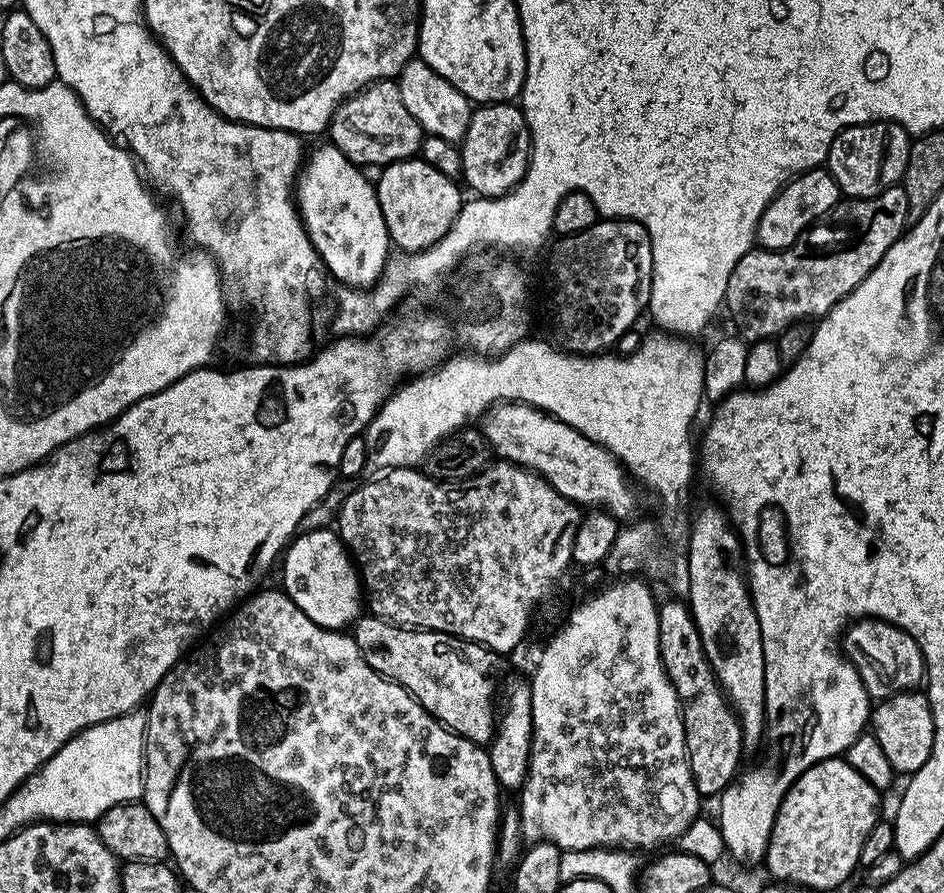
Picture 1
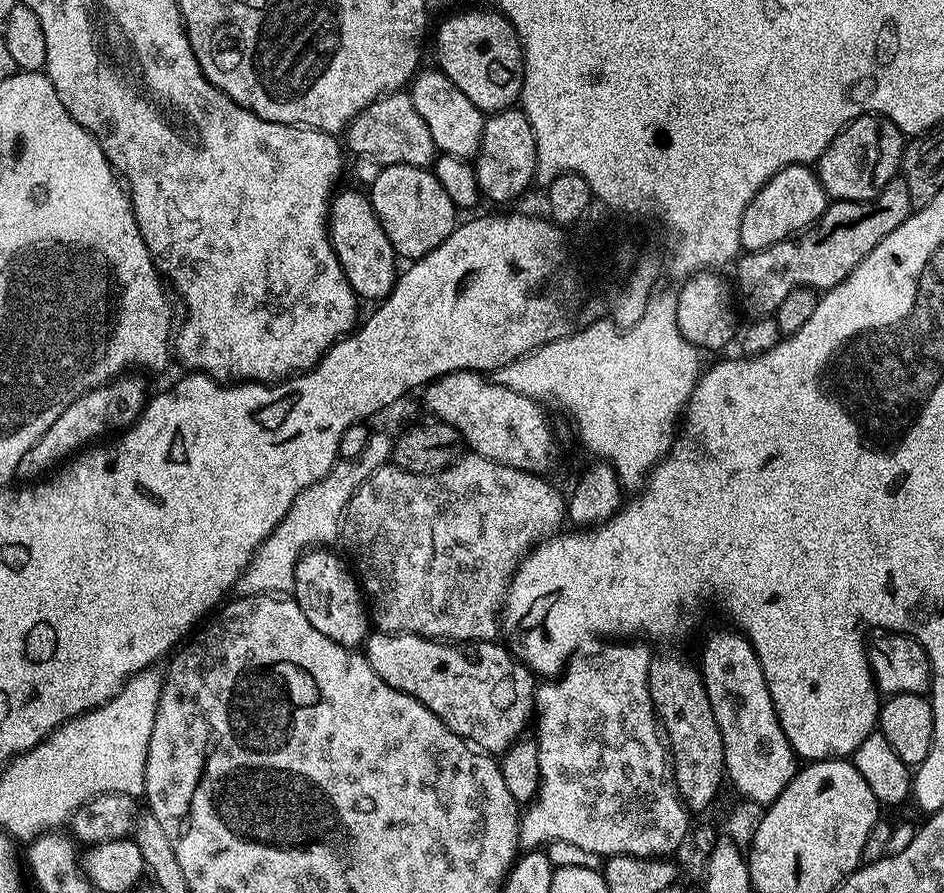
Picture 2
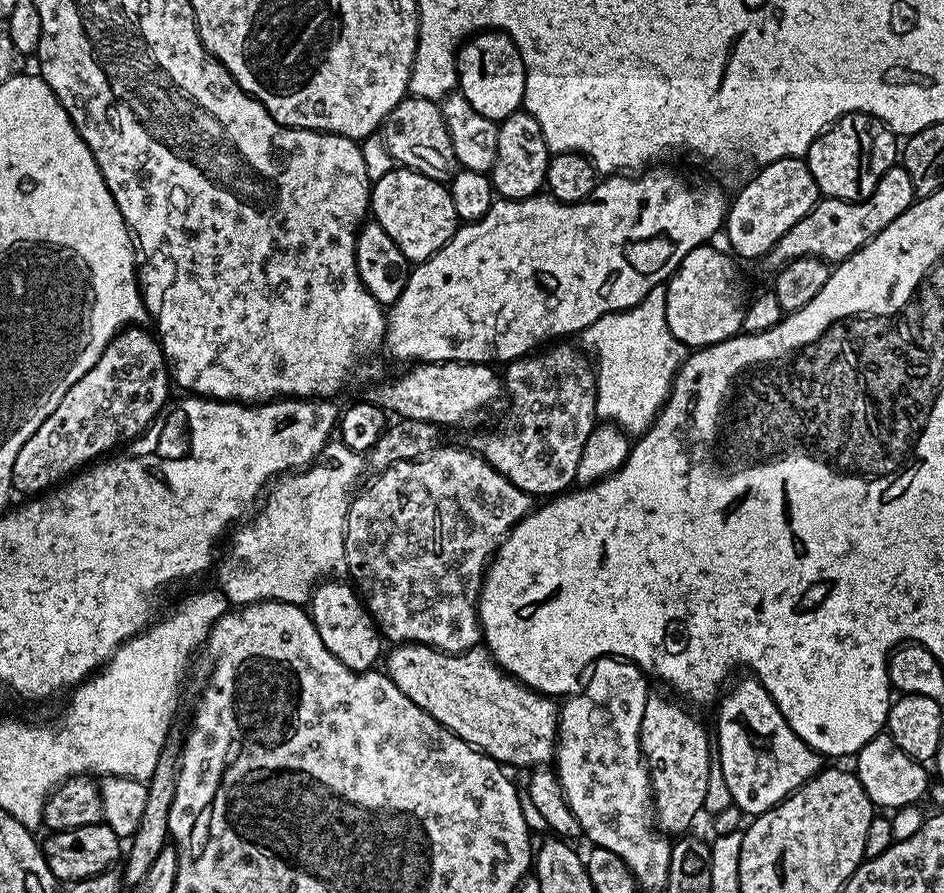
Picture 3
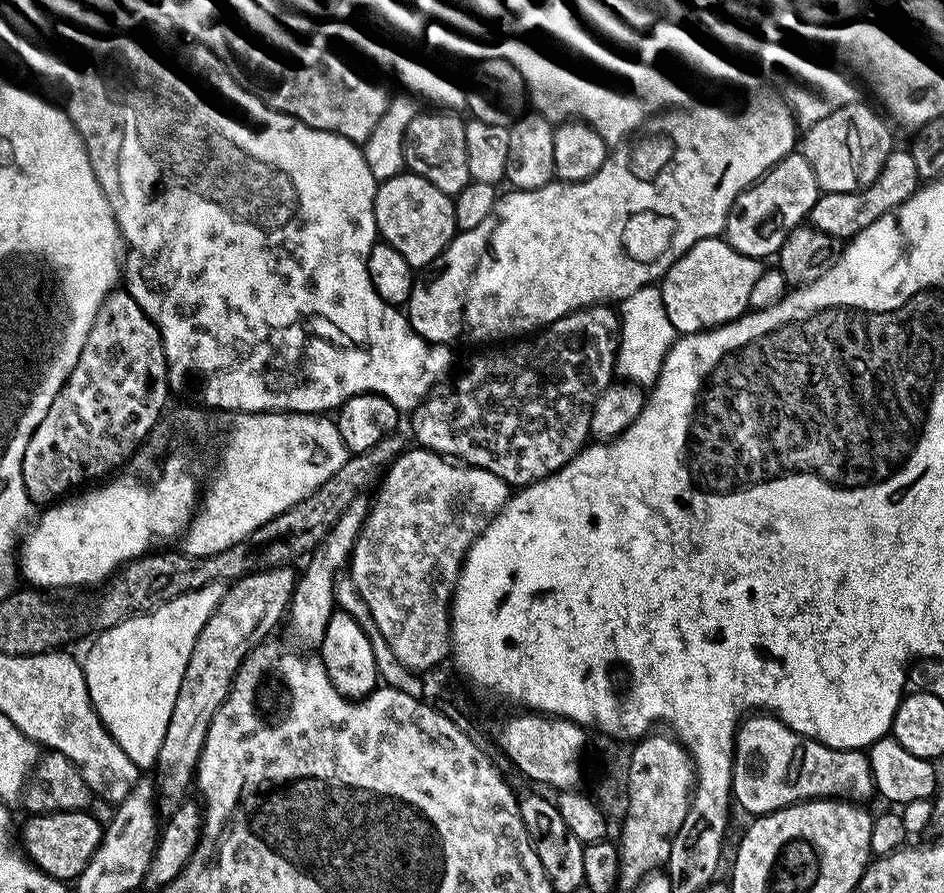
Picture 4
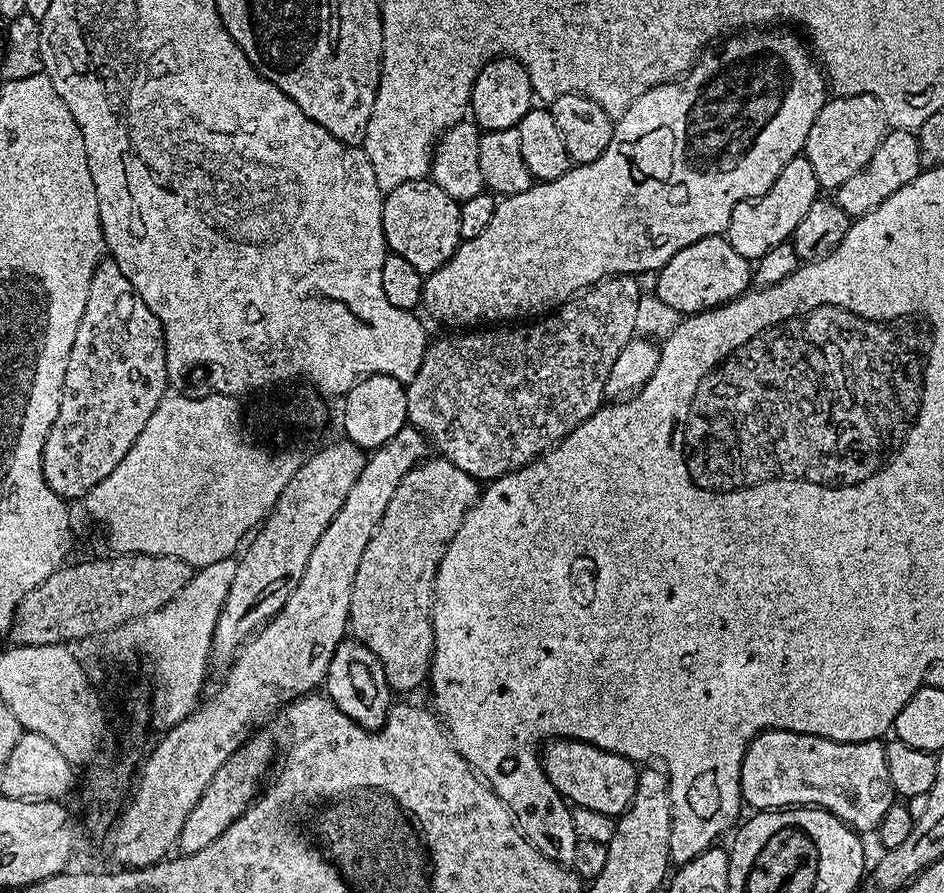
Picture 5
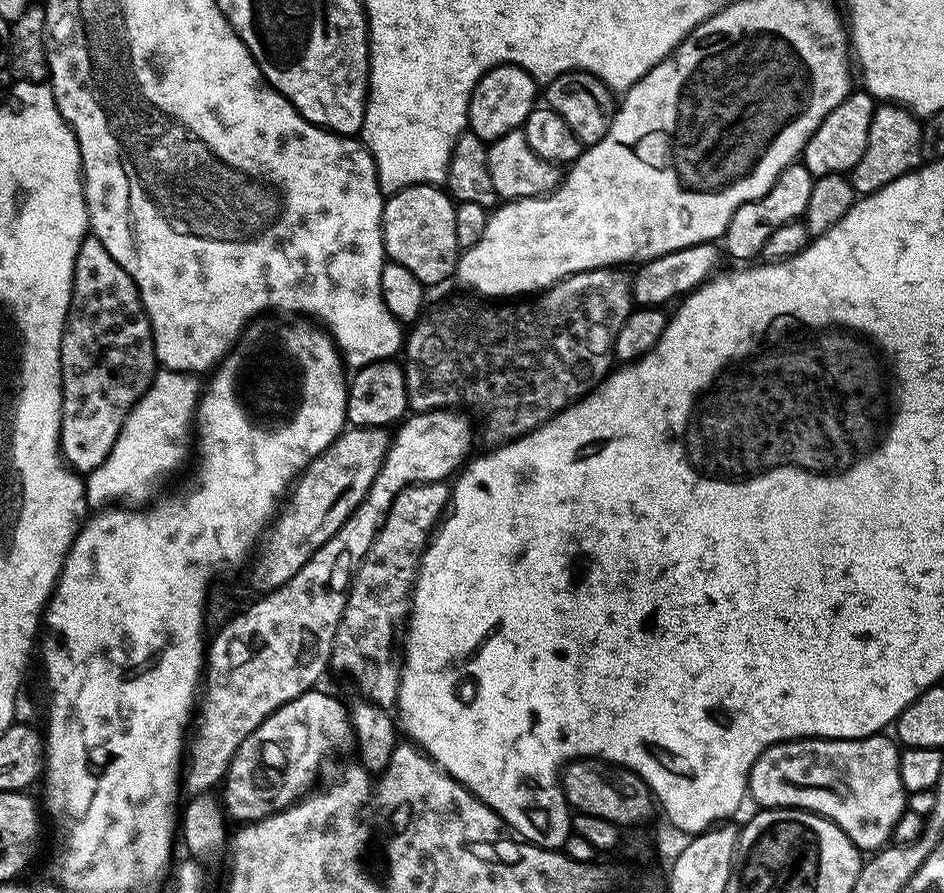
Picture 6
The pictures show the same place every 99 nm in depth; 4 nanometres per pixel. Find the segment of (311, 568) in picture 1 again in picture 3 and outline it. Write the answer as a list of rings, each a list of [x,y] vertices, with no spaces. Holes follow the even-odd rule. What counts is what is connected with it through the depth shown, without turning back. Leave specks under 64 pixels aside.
[[[328,578],[317,583],[312,589],[310,601],[312,624],[318,630],[322,642],[326,642],[326,650],[330,650],[330,654],[334,654],[334,658],[338,658],[342,666],[355,672],[366,672],[375,665],[372,663],[380,656],[380,644],[382,645],[380,629],[376,627],[376,622],[368,611],[365,601],[358,595],[357,589],[351,583],[348,583],[349,585],[343,583],[346,583],[343,579]]]

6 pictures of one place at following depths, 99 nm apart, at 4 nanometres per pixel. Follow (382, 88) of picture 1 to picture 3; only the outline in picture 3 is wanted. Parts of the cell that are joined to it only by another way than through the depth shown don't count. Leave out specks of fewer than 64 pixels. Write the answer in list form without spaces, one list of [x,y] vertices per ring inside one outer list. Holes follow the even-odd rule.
[[[407,95],[404,101],[394,106],[392,113],[387,116],[382,125],[382,139],[397,165],[414,170],[431,180],[451,182],[458,171],[454,142],[450,142],[450,130],[444,121],[444,109],[435,100],[427,100],[421,96]]]

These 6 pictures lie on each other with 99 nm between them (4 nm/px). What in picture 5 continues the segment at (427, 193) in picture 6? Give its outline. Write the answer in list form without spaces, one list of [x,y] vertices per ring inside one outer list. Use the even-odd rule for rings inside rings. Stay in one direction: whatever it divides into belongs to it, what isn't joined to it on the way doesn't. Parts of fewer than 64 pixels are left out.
[[[430,178],[411,180],[384,196],[384,243],[422,274],[437,272],[456,253],[460,238],[460,204]]]

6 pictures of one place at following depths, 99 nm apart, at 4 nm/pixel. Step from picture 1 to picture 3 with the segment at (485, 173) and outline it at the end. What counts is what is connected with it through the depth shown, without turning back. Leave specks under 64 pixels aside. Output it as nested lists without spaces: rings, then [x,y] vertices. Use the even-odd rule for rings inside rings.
[[[527,110],[510,114],[498,124],[498,154],[490,173],[492,187],[497,197],[506,200],[525,200],[537,195],[545,187],[544,179],[548,169],[550,153],[542,126]]]

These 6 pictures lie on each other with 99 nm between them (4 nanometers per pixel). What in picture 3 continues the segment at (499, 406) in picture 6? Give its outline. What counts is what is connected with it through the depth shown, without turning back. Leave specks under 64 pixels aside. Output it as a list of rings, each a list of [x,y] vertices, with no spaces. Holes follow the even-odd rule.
[[[568,342],[520,356],[505,368],[508,369],[502,372],[502,388],[506,396],[508,392],[508,400],[512,403],[508,425],[497,440],[476,436],[471,447],[490,462],[494,470],[510,478],[518,490],[529,496],[551,498],[561,495],[576,484],[582,446],[586,446],[586,438],[590,438],[598,423],[597,369],[579,347],[571,348]]]

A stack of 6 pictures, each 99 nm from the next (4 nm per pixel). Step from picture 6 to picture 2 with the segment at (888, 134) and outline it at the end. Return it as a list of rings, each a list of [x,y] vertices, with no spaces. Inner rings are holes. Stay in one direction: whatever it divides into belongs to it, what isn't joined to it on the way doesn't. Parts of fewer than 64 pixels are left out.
[[[903,178],[889,182],[873,200],[832,200],[824,215],[807,230],[789,239],[780,240],[769,248],[757,252],[744,252],[735,265],[735,291],[739,299],[740,296],[744,299],[745,306],[756,312],[752,314],[760,318],[771,317],[776,308],[782,306],[782,298],[786,298],[786,294],[790,294],[796,288],[827,290],[841,284],[860,265],[862,258],[866,258],[866,254],[870,254],[870,250],[874,250],[874,246],[878,246],[878,242],[886,238],[886,234],[898,230],[898,226],[902,226],[902,222],[906,222],[906,218],[912,215],[913,211],[910,189],[906,187]]]

